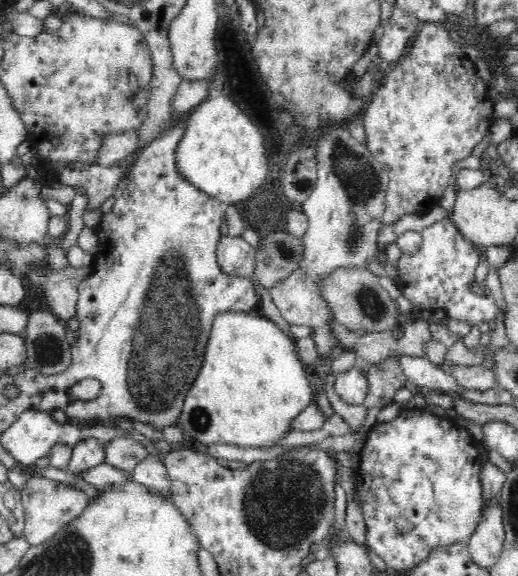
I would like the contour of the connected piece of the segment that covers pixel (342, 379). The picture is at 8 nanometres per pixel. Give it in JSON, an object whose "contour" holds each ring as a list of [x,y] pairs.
{"contour":[[[353,366],[348,371],[337,373],[333,383],[335,393],[350,405],[363,404],[368,387],[366,374]]]}

